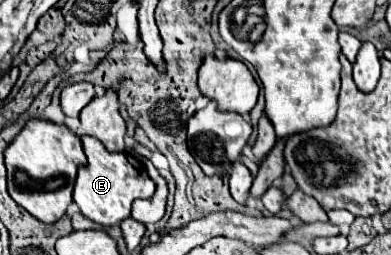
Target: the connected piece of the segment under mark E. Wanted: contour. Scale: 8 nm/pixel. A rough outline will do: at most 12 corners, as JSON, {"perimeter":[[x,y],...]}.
{"perimeter":[[81,141],[73,201],[103,227],[131,215],[155,183],[133,155]]}

